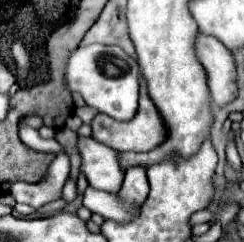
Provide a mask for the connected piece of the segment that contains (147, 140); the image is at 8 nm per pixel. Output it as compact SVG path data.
M140 78L138 114L130 122L114 122L106 114L92 120L92 138L118 152L148 152L162 144L164 134L164 122L146 92L144 78Z

